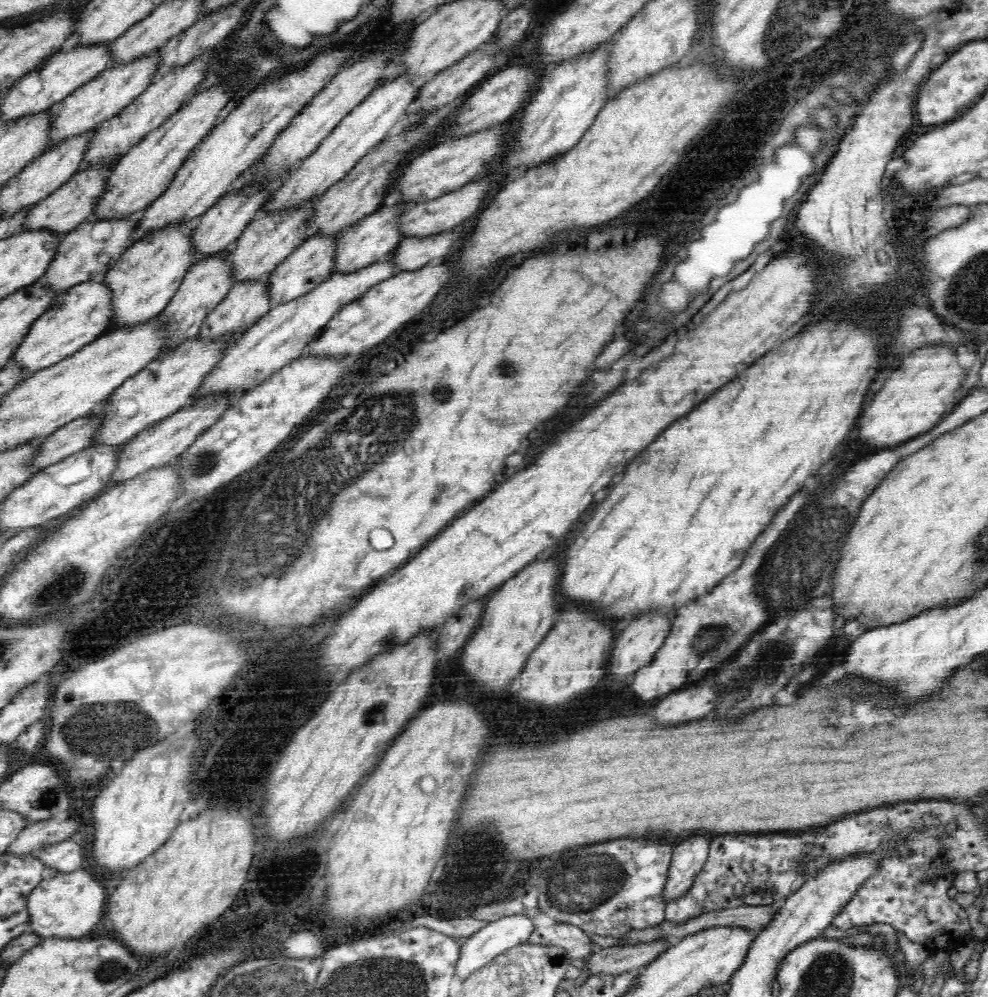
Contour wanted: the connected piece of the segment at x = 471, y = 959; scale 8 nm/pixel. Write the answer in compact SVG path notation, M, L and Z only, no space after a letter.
M519 913L489 922L483 928L469 934L468 938L461 941L460 956L455 968L456 976L463 981L467 980L470 974L492 962L499 954L526 943L530 934L532 934L533 928L532 919Z

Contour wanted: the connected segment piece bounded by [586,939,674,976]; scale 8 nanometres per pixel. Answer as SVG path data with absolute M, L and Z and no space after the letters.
M658 939L649 943L614 945L604 948L589 956L590 960L588 960L586 968L590 974L611 974L612 976L628 972L634 968L646 968L670 946L670 942L673 943L674 940L664 942Z

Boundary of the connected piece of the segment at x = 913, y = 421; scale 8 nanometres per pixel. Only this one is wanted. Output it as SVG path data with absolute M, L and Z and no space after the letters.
M930 346L912 352L902 366L890 374L884 386L876 392L870 406L860 416L860 438L862 442L878 448L898 446L940 422L940 418L952 408L956 394L960 392L964 368L958 364L958 356L946 346Z

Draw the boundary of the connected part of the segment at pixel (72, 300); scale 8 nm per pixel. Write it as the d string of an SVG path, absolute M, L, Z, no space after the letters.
M88 280L56 294L49 309L33 322L10 361L16 362L25 374L31 376L72 356L109 330L113 318L111 300L110 289L103 280Z

